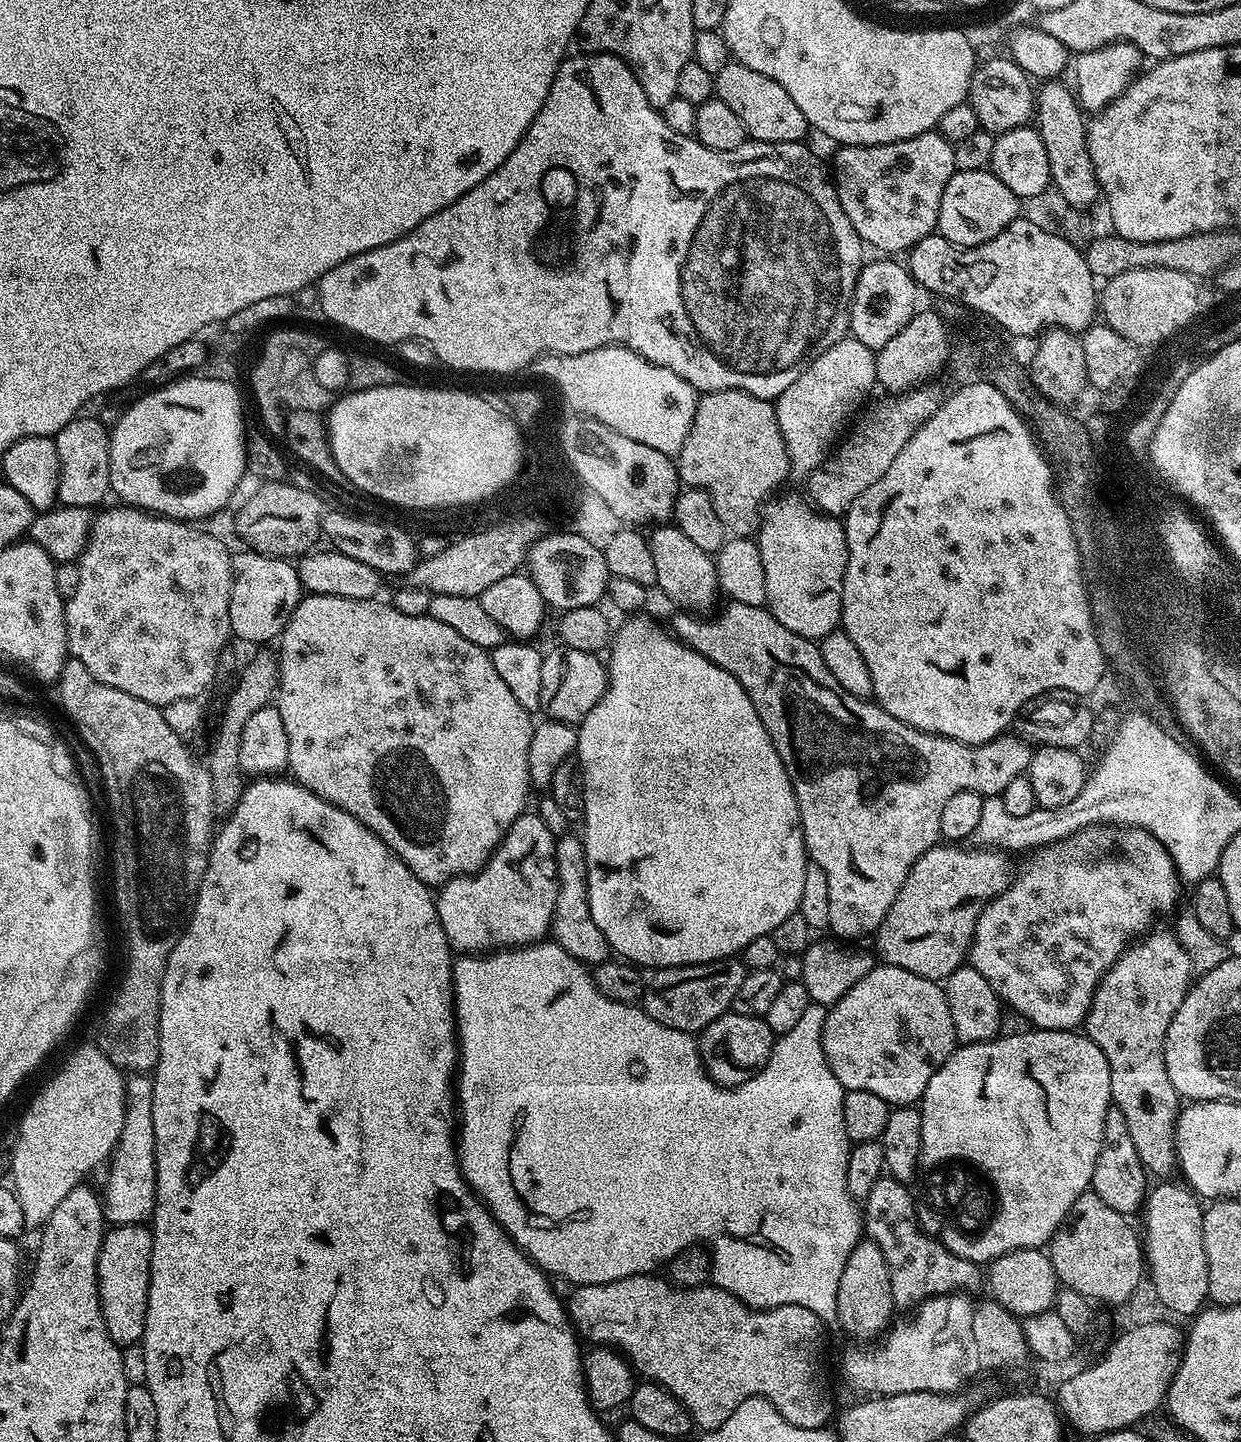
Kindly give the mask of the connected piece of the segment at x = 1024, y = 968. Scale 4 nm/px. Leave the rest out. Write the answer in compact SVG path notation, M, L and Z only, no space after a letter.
M1095 824L1093 828L1083 828L1070 838L1029 851L1023 860L1024 865L1018 868L1018 871L1013 875L1008 889L995 896L982 910L982 914L978 918L970 949L970 967L978 970L978 974L982 974L982 978L986 978L986 982L990 982L990 986L994 986L994 990L999 994L1001 1001L1009 1009L1012 1007L1018 1015L1025 1016L1032 1023L1029 1025L1033 1029L1049 1028L1059 1032L1076 1030L1083 1025L1088 1016L1096 988L1100 985L1100 979L1111 968L1113 962L1122 955L1130 942L1145 935L1155 925L1152 923L1155 922L1156 916L1170 911L1179 902L1182 881L1180 875L1176 873L1176 867L1166 850L1166 846L1162 846L1162 842L1158 842L1158 838L1154 838L1154 834L1150 834L1144 828Z

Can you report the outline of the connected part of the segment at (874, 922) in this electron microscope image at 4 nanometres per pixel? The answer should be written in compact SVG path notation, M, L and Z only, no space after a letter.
M731 599L726 604L717 616L693 614L687 610L677 611L675 613L677 616L673 618L672 624L670 623L670 631L676 639L681 640L686 646L698 650L698 654L702 654L710 662L714 662L714 666L722 666L722 670L726 670L726 674L734 674L734 678L738 678L742 690L746 690L746 694L750 694L750 702L754 702L754 710L758 710L758 718L762 718L762 726L766 726L766 734L770 734L770 738L774 742L774 750L778 750L778 754L782 758L782 766L786 766L790 786L794 786L794 798L798 802L800 821L804 831L804 848L808 852L808 859L811 863L818 865L826 874L826 894L830 898L828 928L831 935L845 942L859 941L859 936L871 937L880 928L882 918L886 918L886 914L890 910L898 890L902 890L902 882L906 882L914 862L918 862L918 858L922 858L922 854L926 854L926 850L936 847L941 839L940 819L946 802L950 802L950 798L954 798L954 794L962 794L963 792L976 792L983 797L999 796L1002 790L1006 790L1006 785L1009 782L1014 782L1014 778L1027 773L1032 761L1033 745L1028 745L1022 737L1012 736L1013 734L997 736L989 744L963 744L945 736L935 736L914 730L910 726L898 722L898 718L886 714L886 710L882 710L880 705L871 699L850 694L850 690L842 690L842 686L838 686L838 682L834 679L834 674L830 674L830 670L826 670L826 662L822 662L819 643L794 634L794 630L786 630L786 626L782 626L782 622L778 622L778 618L774 618L767 607L750 606Z

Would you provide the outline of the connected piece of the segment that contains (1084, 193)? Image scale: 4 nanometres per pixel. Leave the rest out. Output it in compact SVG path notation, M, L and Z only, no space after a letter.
M1059 79L1039 85L1034 96L1034 127L1046 146L1046 158L1050 158L1051 187L1065 200L1069 209L1091 209L1095 200L1101 199L1100 183L1094 174L1094 166L1088 153L1088 125L1086 113L1080 107L1076 93Z

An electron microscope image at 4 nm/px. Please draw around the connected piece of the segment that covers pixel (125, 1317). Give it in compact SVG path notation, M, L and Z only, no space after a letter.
M121 1224L105 1231L98 1254L96 1281L102 1318L106 1322L108 1336L115 1344L127 1346L143 1337L151 1257L152 1233L144 1224Z

